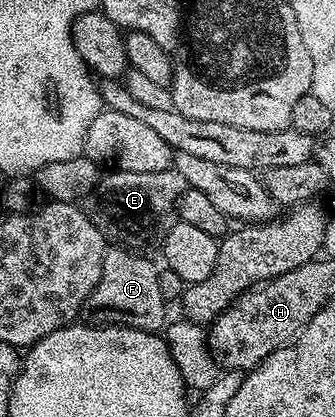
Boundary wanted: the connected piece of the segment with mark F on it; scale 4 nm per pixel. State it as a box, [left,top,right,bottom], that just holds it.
[80,247,167,334]

